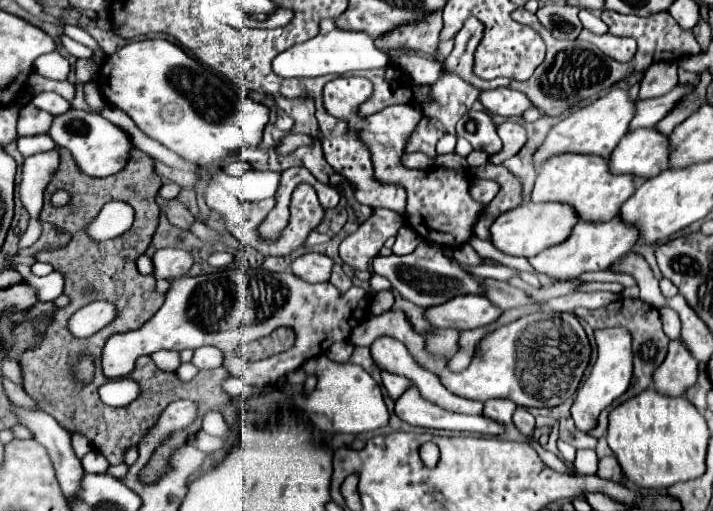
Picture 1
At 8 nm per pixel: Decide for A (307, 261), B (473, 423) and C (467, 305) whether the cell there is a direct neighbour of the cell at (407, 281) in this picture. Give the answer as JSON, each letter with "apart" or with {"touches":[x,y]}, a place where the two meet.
{"A":"apart","B":"apart","C":{"touches":[451,298]}}

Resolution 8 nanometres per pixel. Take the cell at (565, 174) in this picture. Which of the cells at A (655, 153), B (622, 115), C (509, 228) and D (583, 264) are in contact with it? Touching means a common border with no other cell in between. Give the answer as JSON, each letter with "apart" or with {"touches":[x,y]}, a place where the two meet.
{"A":{"touches":[615,174]},"B":{"touches":[572,154]},"C":{"touches":[559,203]},"D":{"touches":[597,222]}}

